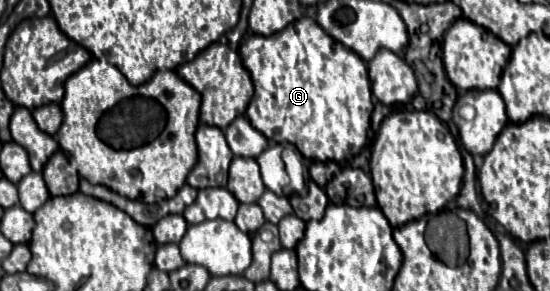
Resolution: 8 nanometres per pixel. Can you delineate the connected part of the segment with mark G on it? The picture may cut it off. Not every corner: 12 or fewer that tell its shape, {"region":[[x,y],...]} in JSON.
{"region":[[312,18],[246,38],[248,120],[304,158],[360,154],[368,68]]}

